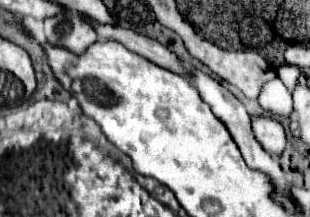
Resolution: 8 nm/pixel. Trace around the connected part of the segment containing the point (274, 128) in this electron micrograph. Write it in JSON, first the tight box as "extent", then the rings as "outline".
{"extent":[252,117,286,157],"outline":[[[252,117],[252,129],[258,143],[272,155],[280,157],[286,149],[286,133],[284,127],[270,117]]]}

